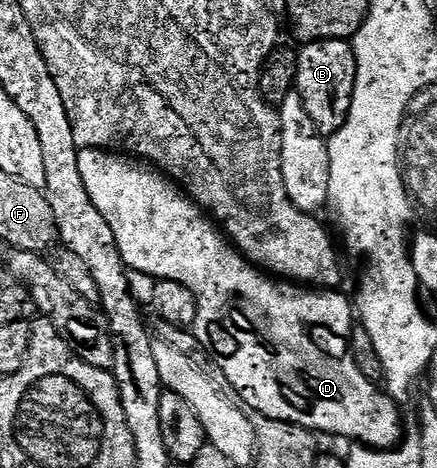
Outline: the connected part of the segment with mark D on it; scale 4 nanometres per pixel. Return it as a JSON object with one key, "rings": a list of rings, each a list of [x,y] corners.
{"rings":[[[83,149],[79,152],[79,175],[83,175],[83,187],[87,187],[87,195],[91,195],[91,203],[97,208],[99,215],[103,215],[103,219],[107,219],[107,227],[111,227],[111,231],[115,231],[115,243],[119,247],[126,266],[135,271],[145,272],[156,279],[183,283],[191,290],[197,304],[197,318],[191,330],[192,336],[197,336],[196,344],[201,349],[205,348],[213,356],[213,361],[221,368],[222,375],[241,392],[242,399],[246,401],[244,404],[250,410],[252,410],[251,408],[258,409],[263,415],[262,418],[270,421],[286,421],[289,425],[301,425],[317,435],[334,433],[337,437],[350,437],[353,443],[360,443],[370,449],[392,450],[402,440],[401,413],[397,410],[400,409],[398,402],[393,401],[387,392],[380,388],[377,390],[373,386],[375,384],[371,378],[360,370],[352,353],[345,351],[350,348],[352,327],[355,324],[355,309],[350,298],[348,301],[341,291],[314,291],[312,288],[298,287],[293,283],[278,283],[272,276],[266,275],[262,270],[246,261],[240,252],[226,240],[222,230],[206,216],[201,206],[186,196],[168,176],[162,175],[152,168],[149,170],[144,167],[149,168],[117,151]]]}

